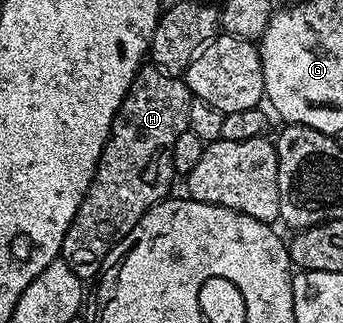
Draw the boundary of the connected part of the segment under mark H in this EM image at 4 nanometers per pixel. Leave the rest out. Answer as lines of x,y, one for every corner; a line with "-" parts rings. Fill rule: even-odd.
147,63
135,75
135,82
127,92
127,98
121,103
117,115
111,124
111,137
105,143
103,154
91,186
83,196
81,207
63,236
63,252
61,259
82,279
98,278
103,272
103,264
113,251
115,244
125,236
149,212
153,206
168,196
171,180
177,177
173,167
173,143
177,143
177,135
189,128
189,103
192,92
186,80
170,77
154,65

